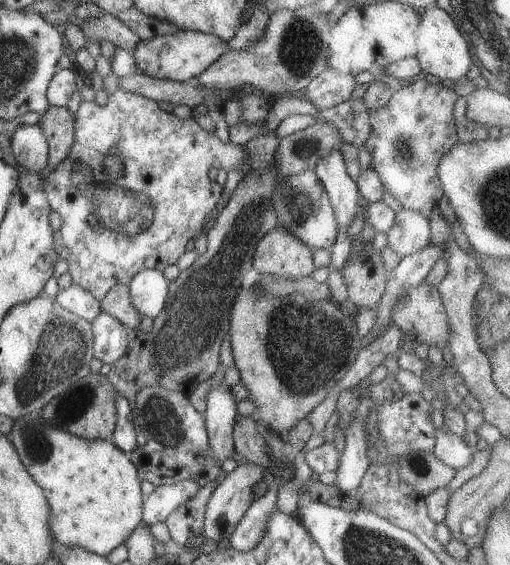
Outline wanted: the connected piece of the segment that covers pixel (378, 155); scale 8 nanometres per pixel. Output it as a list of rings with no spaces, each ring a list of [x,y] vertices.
[[[420,75],[408,85],[396,88],[380,108],[367,111],[370,132],[359,149],[365,151],[362,160],[378,173],[385,192],[391,194],[404,209],[412,209],[425,215],[436,205],[442,194],[437,177],[437,166],[445,152],[458,143],[458,132],[453,117],[453,106],[457,96],[450,84],[430,83]]]

